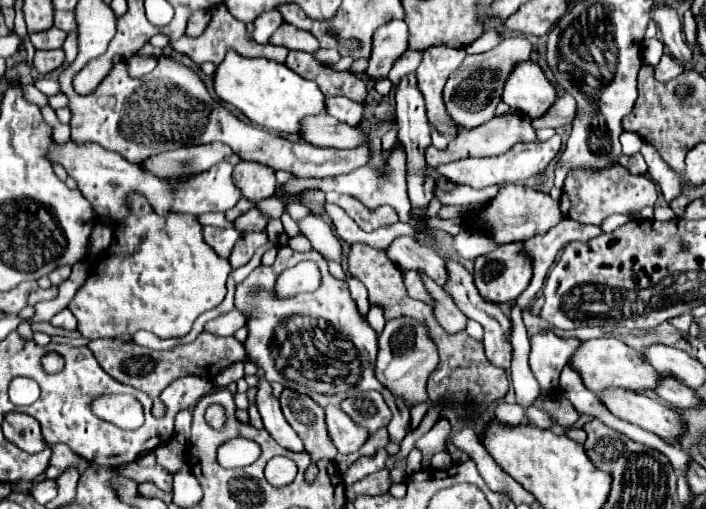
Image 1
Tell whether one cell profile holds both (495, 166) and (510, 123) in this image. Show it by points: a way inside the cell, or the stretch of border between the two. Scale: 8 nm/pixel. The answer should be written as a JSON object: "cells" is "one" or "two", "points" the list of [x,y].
{"cells":"two","points":[[431,170],[435,168],[435,166],[447,162],[452,162],[458,159],[486,158],[503,155],[519,142],[532,142],[536,140]]}

